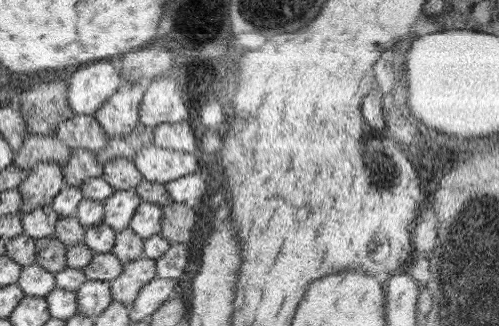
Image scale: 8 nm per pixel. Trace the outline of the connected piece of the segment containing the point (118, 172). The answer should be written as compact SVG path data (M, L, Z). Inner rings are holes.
M114 153L115 163L109 160L104 160L102 166L101 178L103 178L109 185L112 185L115 190L130 190L135 188L143 181L141 172L133 165L133 161L127 159L120 159L120 156Z

